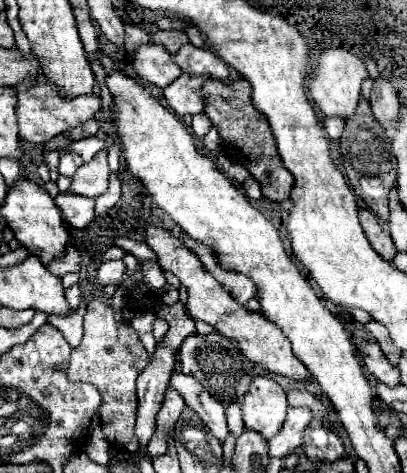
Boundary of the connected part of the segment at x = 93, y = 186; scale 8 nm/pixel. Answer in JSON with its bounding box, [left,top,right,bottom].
[70,150,110,198]

